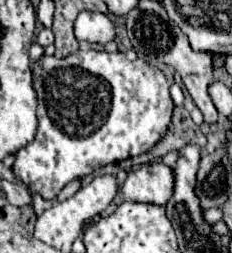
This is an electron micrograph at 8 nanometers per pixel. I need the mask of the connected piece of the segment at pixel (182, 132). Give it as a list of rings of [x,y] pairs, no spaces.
[[[175,107],[173,119],[171,119],[171,125],[169,125],[169,131],[167,131],[165,139],[159,141],[149,153],[143,153],[139,157],[122,161],[119,165],[122,169],[145,165],[145,163],[151,163],[157,157],[165,157],[167,151],[173,151],[173,149],[179,151],[179,149],[183,149],[189,143],[195,143],[200,148],[204,148],[207,144],[207,138],[201,133],[201,129],[193,123],[191,113],[187,109]]]

